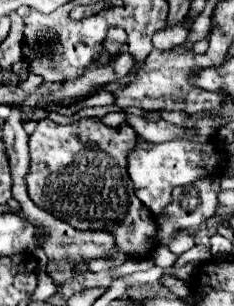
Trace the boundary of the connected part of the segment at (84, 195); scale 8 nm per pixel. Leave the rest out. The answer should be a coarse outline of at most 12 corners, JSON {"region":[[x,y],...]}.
{"region":[[100,118],[38,122],[32,202],[78,230],[110,230],[146,258],[158,222],[126,156],[138,136]]}

